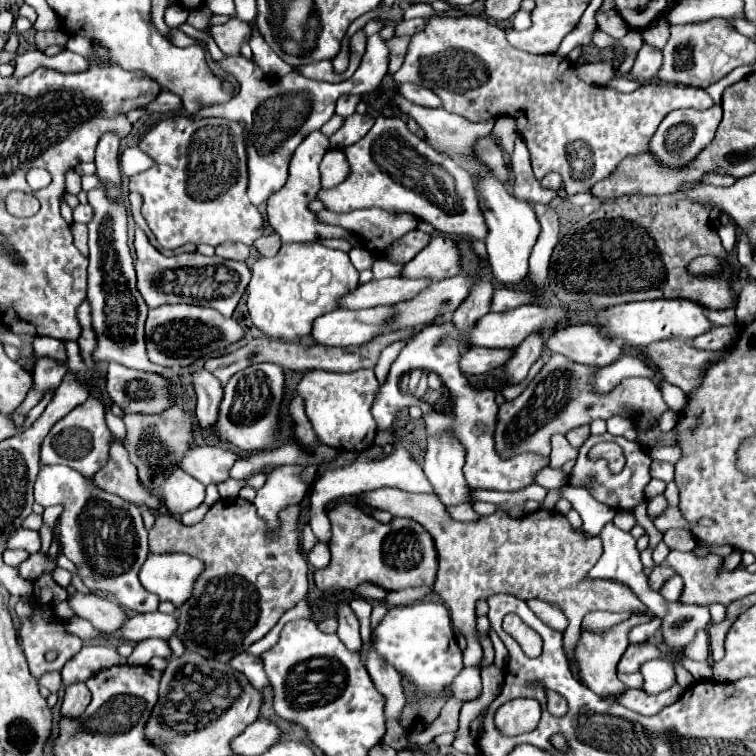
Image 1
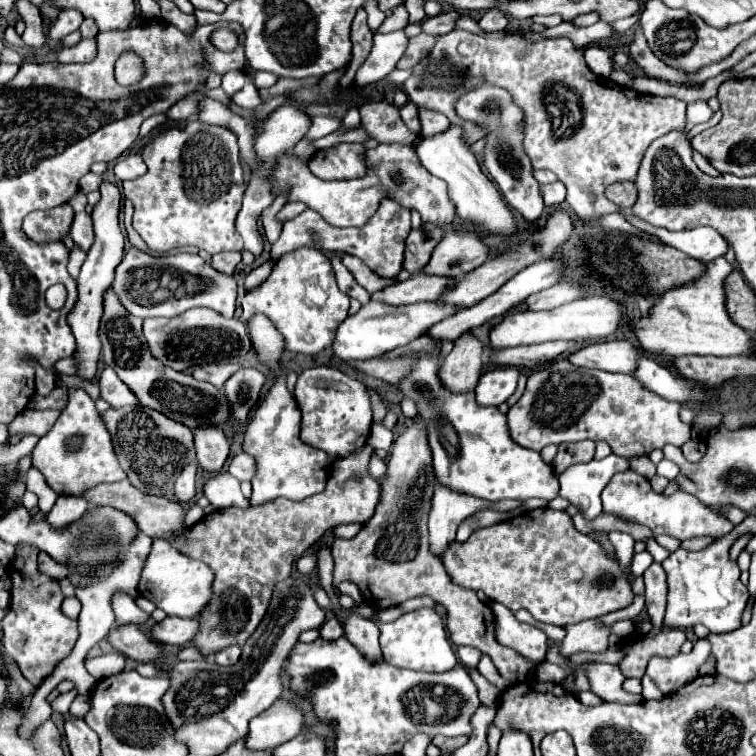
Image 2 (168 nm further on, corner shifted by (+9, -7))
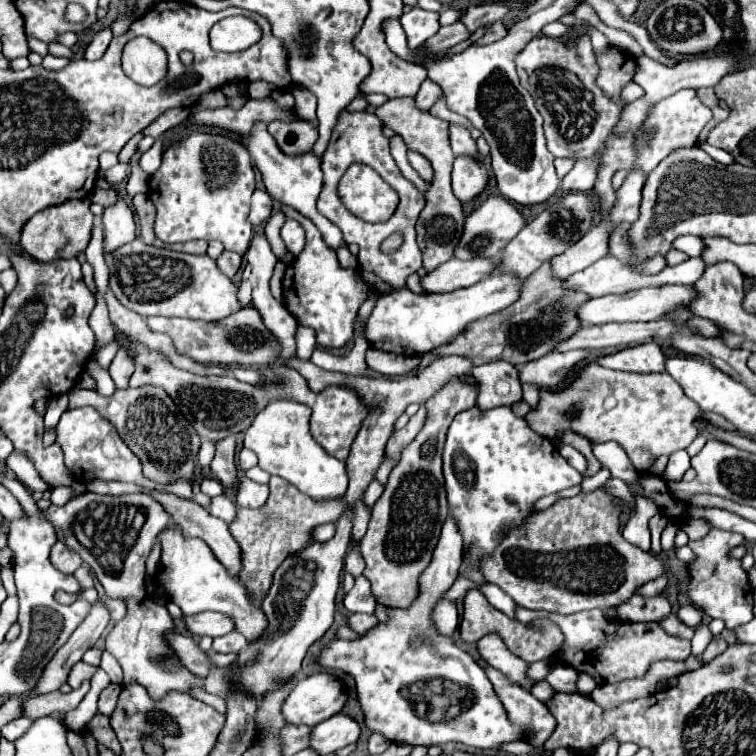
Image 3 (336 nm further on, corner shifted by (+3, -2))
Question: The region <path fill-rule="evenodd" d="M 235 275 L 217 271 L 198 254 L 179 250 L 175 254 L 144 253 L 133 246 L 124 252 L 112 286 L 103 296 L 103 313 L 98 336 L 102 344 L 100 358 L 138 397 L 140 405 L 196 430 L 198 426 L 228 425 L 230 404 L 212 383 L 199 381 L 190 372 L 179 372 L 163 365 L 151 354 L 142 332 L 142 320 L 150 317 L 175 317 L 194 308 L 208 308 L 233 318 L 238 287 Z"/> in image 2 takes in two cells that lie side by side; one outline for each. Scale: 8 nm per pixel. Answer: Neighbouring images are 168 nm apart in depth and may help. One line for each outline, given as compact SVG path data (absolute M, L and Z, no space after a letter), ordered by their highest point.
M133 246L124 252L121 264L117 266L112 286L126 311L134 317L145 320L150 317L175 317L194 308L208 308L233 318L236 311L238 287L235 275L217 271L198 254L179 250L175 254L155 255L144 253Z
M113 286L105 290L103 313L98 336L102 344L100 358L138 397L140 405L163 413L166 417L196 430L198 426L228 425L230 404L212 383L199 381L190 372L179 372L163 365L151 354L142 332L142 319L126 311Z

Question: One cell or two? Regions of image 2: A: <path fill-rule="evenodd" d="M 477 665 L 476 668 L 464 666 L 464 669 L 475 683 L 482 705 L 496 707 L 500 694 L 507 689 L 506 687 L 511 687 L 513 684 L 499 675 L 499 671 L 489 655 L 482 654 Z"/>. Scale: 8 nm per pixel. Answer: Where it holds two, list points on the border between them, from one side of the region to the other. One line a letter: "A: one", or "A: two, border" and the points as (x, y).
A: two, border (475, 668), (489, 681), (500, 693)

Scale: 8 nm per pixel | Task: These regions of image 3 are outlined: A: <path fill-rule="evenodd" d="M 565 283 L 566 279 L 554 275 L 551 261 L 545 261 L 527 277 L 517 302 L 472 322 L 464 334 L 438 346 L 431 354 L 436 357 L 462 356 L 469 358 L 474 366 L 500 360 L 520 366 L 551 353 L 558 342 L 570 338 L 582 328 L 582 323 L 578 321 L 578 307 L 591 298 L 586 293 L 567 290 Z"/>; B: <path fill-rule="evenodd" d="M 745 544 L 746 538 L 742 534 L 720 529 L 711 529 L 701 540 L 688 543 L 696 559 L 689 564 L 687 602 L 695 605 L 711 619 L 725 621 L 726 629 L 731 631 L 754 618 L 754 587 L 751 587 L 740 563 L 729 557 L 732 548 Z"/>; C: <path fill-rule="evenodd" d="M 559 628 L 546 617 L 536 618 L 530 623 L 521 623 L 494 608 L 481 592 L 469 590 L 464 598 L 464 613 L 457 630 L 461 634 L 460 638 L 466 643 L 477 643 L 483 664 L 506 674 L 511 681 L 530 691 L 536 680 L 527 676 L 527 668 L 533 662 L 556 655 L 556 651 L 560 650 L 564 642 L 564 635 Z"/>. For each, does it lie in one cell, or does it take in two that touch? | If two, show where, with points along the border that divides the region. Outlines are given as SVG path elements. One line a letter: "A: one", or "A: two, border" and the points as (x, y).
A: one
B: one
C: two, border (476, 642), (483, 635), (495, 632), (502, 638), (509, 649), (529, 664)

